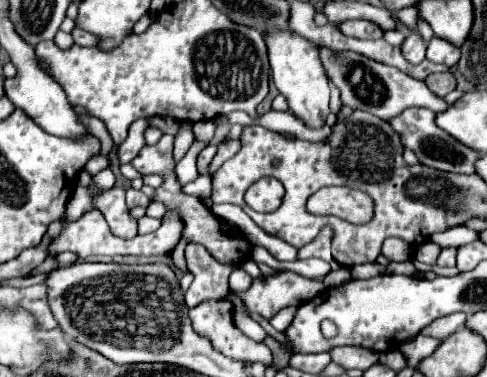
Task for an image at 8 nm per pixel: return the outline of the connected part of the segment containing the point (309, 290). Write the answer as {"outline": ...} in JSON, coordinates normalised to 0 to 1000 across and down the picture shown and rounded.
{"outline":[[[571,719],[559,735],[534,735],[517,745],[517,761],[489,788],[505,804],[509,825],[538,836],[554,851],[575,820],[595,809],[620,809],[665,767],[661,745],[628,740],[600,719]]]}

